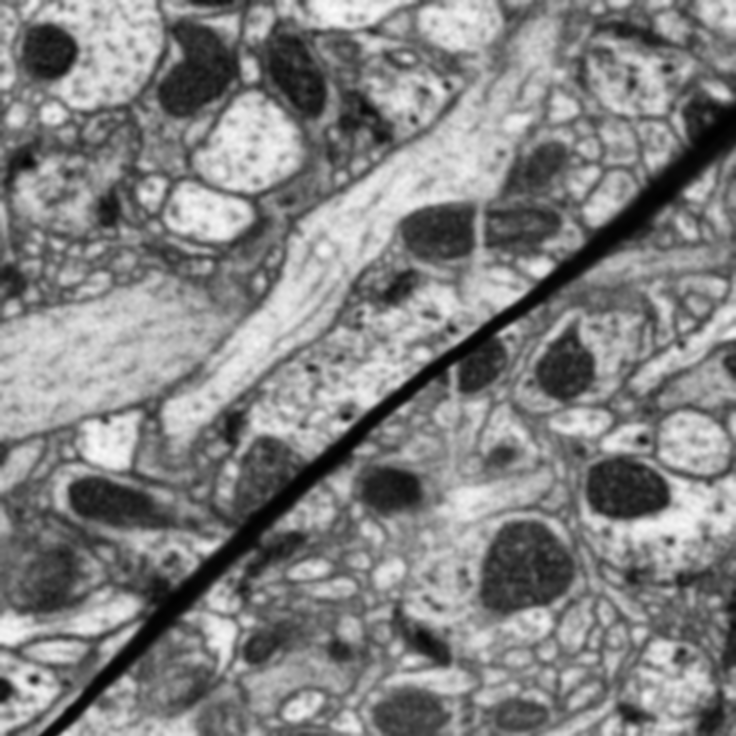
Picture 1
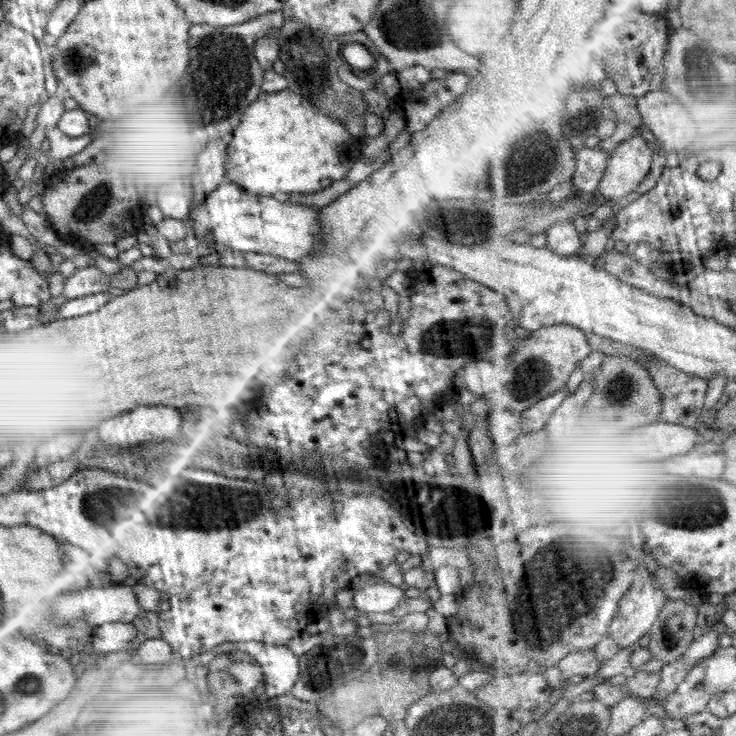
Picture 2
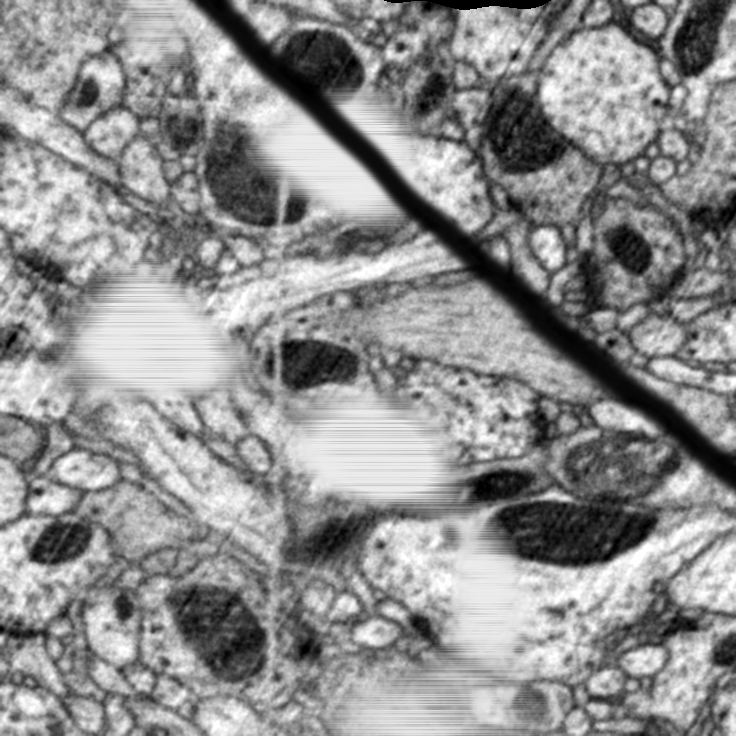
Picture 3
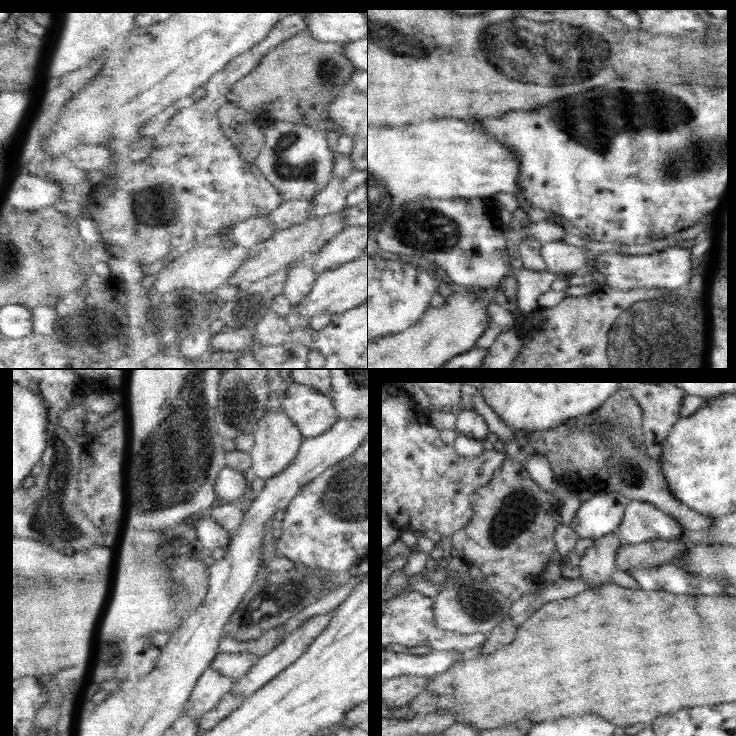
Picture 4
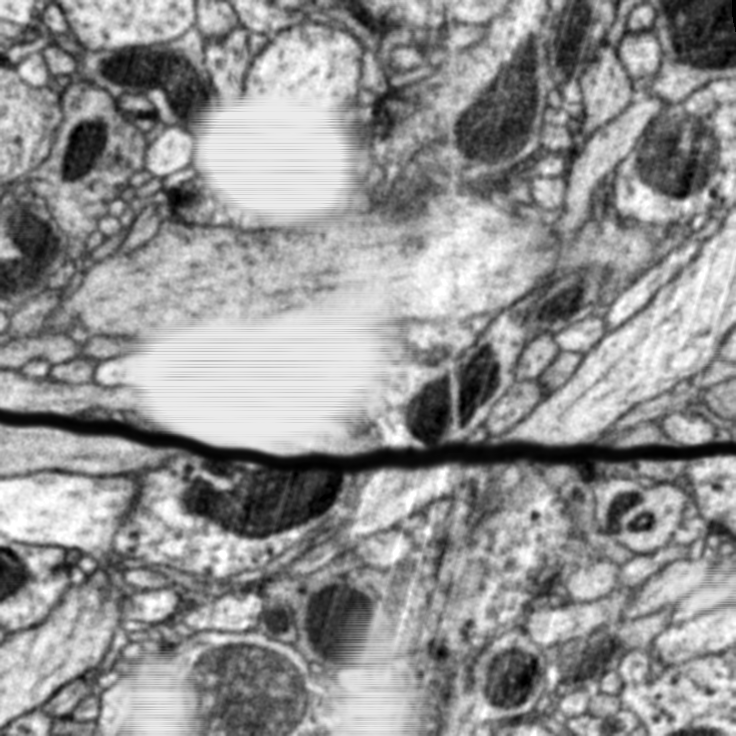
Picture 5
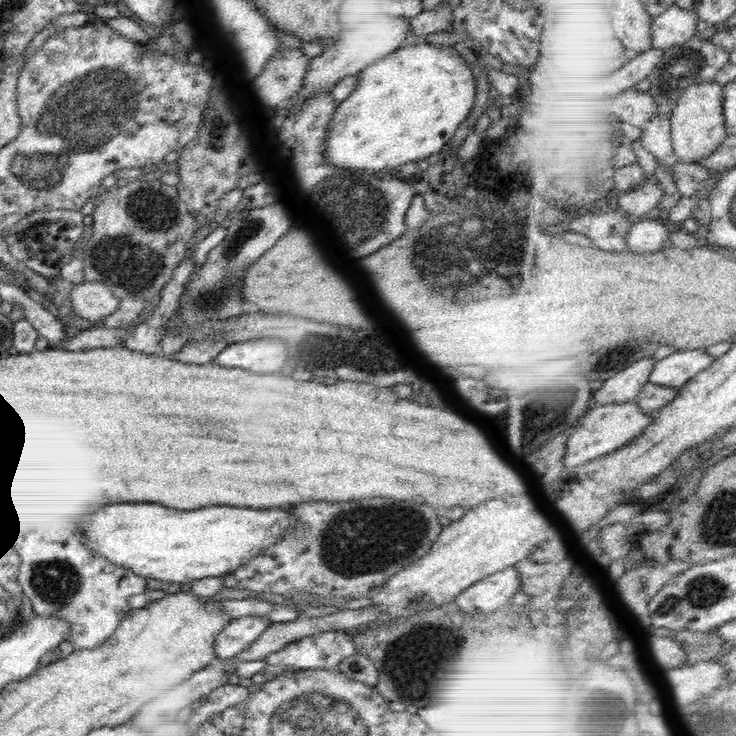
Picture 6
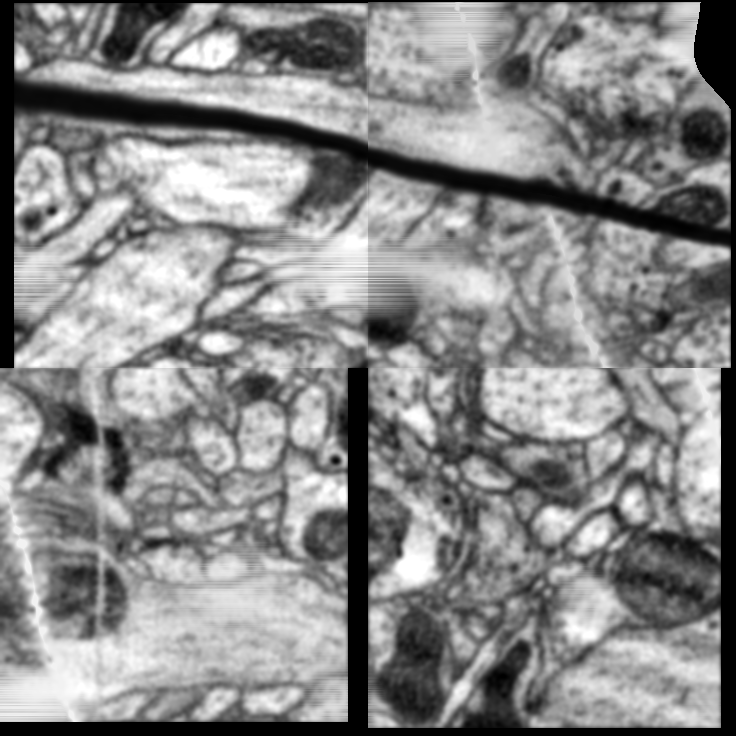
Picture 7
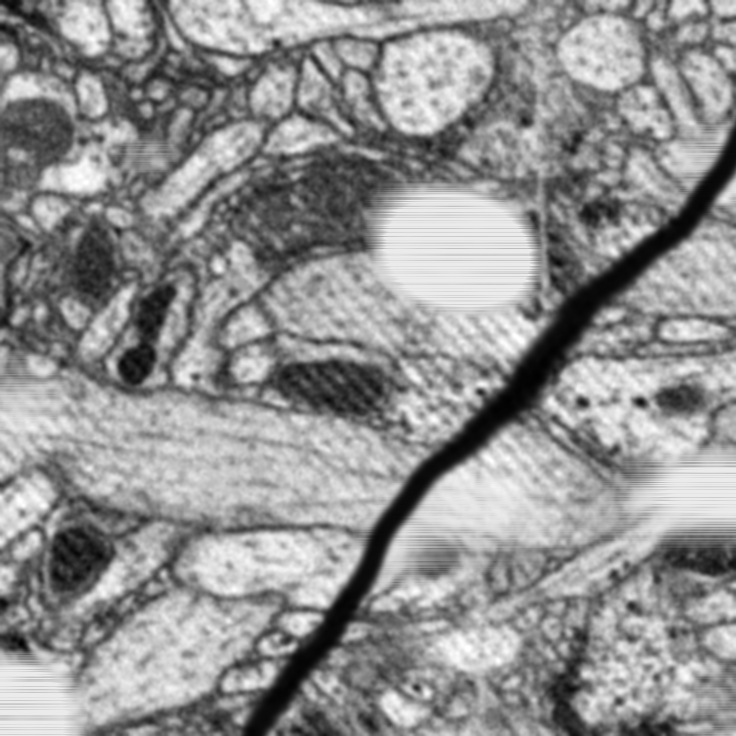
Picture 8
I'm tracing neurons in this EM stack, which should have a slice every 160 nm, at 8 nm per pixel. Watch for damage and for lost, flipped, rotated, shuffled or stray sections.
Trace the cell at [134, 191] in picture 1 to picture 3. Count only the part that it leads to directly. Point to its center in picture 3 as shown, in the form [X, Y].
[547, 243]

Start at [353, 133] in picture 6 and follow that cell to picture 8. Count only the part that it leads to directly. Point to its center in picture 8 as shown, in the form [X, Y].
[424, 82]

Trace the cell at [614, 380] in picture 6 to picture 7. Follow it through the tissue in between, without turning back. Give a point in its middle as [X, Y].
[217, 701]

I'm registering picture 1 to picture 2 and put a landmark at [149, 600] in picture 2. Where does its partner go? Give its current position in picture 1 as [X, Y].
[130, 612]

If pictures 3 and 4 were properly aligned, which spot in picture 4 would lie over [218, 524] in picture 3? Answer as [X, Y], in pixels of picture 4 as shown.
[178, 82]

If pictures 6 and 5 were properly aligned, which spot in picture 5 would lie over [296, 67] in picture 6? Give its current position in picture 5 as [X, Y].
[222, 24]

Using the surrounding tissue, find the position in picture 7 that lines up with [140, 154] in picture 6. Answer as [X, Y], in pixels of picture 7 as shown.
[408, 575]

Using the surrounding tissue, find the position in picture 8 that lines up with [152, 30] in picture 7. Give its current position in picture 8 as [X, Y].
[169, 349]

